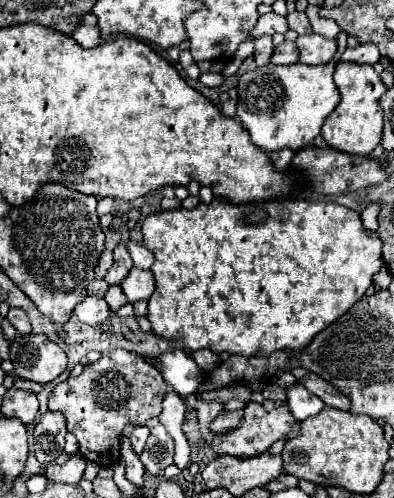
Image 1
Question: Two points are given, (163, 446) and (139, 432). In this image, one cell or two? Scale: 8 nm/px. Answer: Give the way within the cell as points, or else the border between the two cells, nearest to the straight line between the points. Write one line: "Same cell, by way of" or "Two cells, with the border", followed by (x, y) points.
Two cells, with the border (139, 455), (143, 452), (144, 446), (146, 445), (148, 438), (150, 437), (151, 429)

